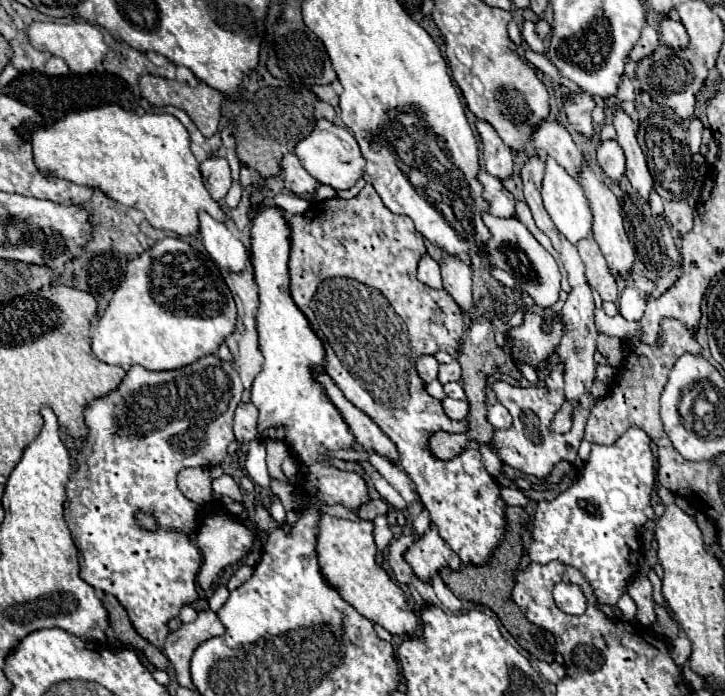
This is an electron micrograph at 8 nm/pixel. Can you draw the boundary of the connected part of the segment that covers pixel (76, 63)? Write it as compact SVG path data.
M32 22L28 28L30 44L40 52L50 52L52 56L60 56L66 60L72 72L86 74L96 68L96 62L100 62L106 54L106 44L102 38L102 32L88 24L88 22L72 22L72 24L58 24L58 22Z

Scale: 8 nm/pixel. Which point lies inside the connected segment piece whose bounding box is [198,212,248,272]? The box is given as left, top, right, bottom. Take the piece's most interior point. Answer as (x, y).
(227, 251)

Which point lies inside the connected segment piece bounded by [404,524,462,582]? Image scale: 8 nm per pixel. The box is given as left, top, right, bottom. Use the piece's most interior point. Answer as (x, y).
(429, 553)

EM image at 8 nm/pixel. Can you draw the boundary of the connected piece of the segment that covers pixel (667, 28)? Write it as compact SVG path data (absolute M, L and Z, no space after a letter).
M662 16L660 22L658 22L658 28L660 28L660 36L662 40L672 46L672 48L684 48L688 44L688 36L686 36L686 30L680 22L674 22L672 18L668 16Z

